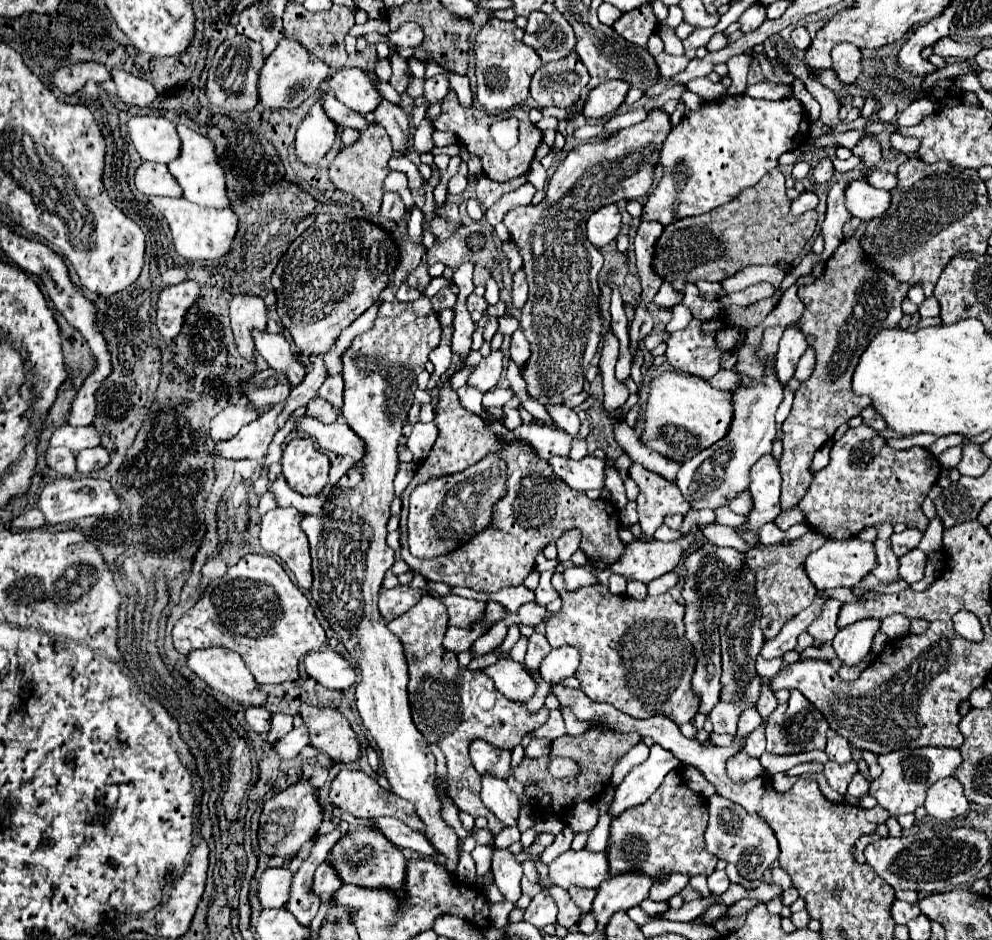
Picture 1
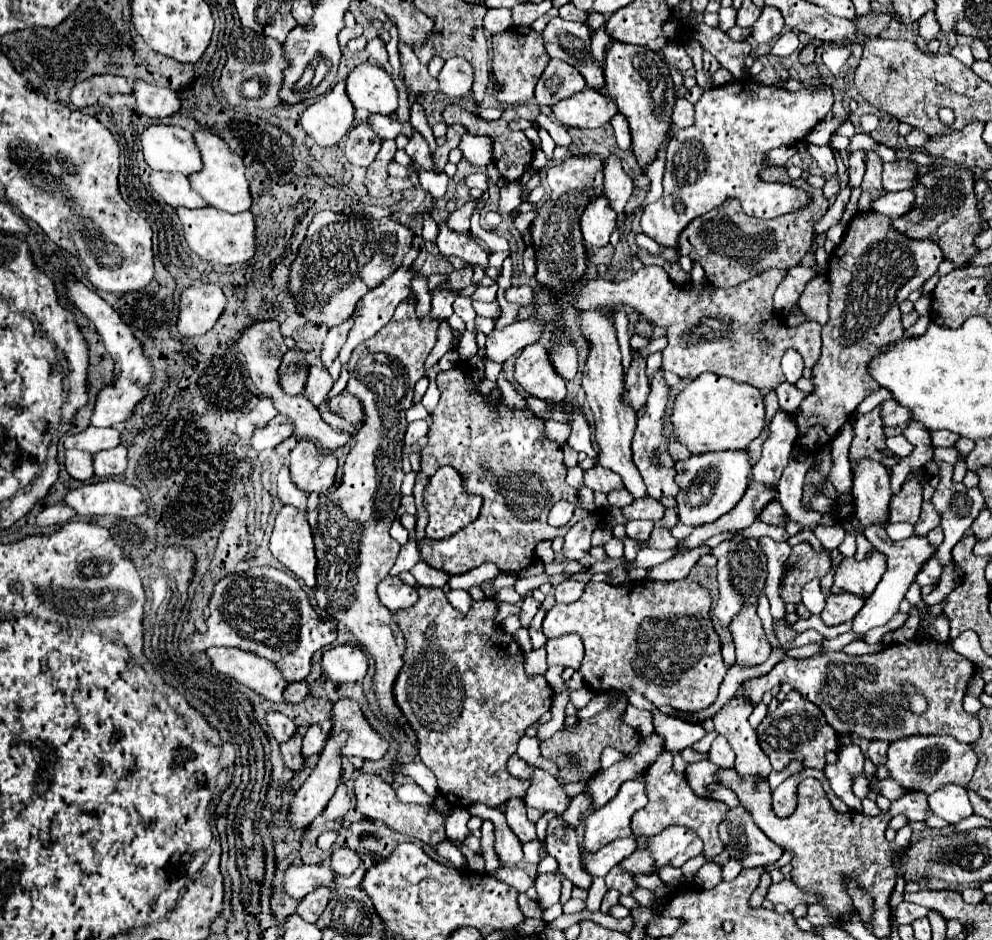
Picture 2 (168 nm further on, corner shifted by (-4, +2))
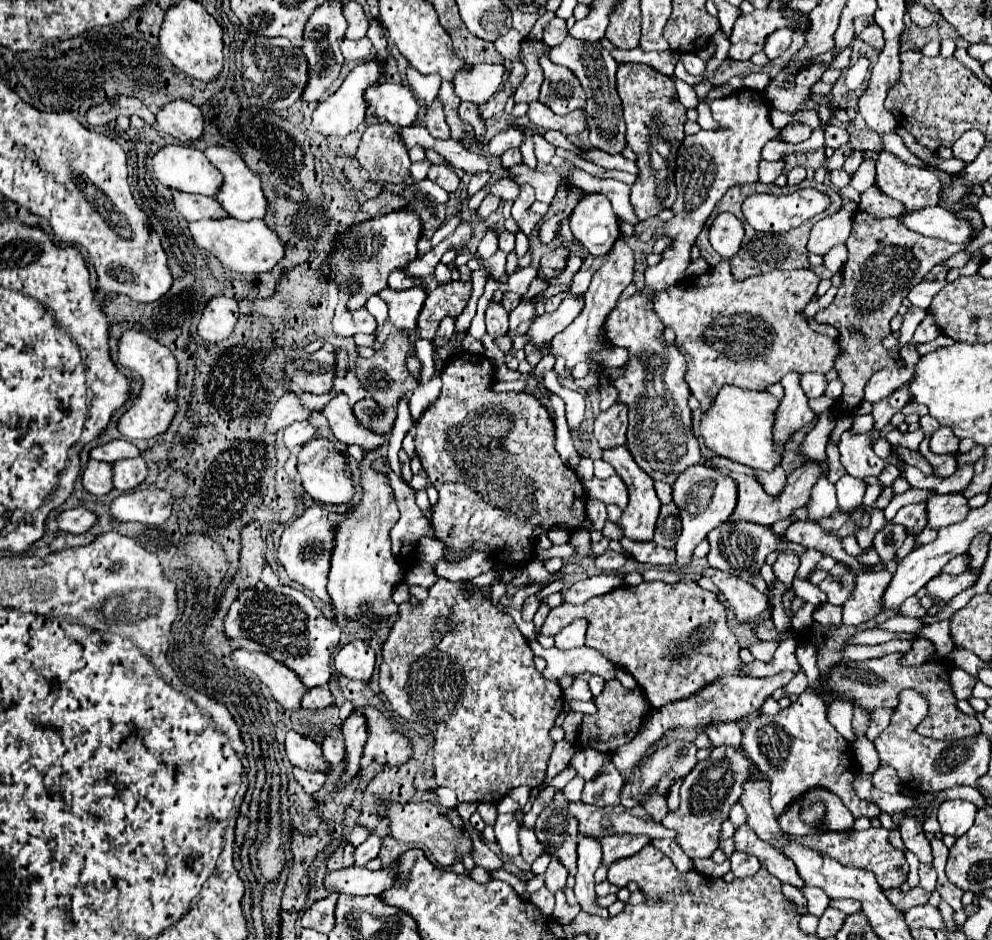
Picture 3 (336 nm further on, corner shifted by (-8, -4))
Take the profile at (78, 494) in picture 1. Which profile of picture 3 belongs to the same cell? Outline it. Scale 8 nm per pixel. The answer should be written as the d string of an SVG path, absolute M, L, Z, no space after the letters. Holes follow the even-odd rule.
M130 490L108 504L108 512L120 522L162 524L172 514L172 498L164 490Z

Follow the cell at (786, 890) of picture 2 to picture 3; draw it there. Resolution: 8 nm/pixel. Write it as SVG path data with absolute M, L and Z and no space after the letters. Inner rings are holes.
M830 900L830 906L844 912L844 914L860 912L860 902L852 902L852 900Z

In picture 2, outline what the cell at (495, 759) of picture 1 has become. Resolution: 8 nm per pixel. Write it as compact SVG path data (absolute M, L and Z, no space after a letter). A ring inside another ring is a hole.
M512 756L508 760L508 772L516 778L530 780L532 788L528 788L524 796L526 806L538 808L540 812L556 812L556 814L564 814L568 810L570 804L568 794L564 792L562 784L546 770L534 768L524 760L520 760L518 756Z

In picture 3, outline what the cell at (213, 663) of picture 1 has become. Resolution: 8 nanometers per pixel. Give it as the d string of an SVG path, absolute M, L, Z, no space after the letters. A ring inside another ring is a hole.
M234 650L230 658L238 668L252 672L262 684L266 684L282 708L300 708L300 698L308 688L304 688L300 678L296 678L296 674L292 674L292 670L284 664L268 658L268 654L254 654L246 650Z

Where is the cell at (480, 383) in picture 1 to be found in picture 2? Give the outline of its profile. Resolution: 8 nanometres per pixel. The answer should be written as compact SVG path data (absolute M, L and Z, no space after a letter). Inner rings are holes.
M528 318L522 322L514 322L502 330L494 330L486 338L488 358L504 364L510 356L522 352L526 346L536 344L544 332L544 322L538 318Z

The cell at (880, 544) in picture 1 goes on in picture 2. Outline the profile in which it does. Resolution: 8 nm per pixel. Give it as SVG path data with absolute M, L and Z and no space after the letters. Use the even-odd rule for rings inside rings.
M860 458L854 462L854 504L860 526L880 524L886 528L890 502L890 476L882 462Z

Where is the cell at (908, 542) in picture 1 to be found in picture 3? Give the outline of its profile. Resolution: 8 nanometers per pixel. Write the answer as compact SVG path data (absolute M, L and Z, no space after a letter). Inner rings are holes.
M934 494L926 504L928 528L944 528L956 524L968 514L968 500L962 494Z

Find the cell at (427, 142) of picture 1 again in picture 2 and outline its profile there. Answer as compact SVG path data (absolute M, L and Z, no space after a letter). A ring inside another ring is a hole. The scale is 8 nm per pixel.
M448 58L438 76L440 92L448 96L464 96L474 84L474 68L462 58Z

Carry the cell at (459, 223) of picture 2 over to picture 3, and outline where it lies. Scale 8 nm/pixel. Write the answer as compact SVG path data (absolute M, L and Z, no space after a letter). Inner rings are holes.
M486 196L486 198L482 200L482 204L480 204L480 208L476 210L476 216L478 216L480 220L490 218L490 214L496 212L498 204L500 204L500 198L498 198L498 196Z

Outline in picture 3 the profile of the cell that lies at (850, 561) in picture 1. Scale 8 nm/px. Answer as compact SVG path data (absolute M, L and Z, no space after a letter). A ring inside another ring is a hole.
M888 570L858 574L854 590L844 604L844 624L858 626L874 618L880 612L880 594L884 594L890 578L892 574Z

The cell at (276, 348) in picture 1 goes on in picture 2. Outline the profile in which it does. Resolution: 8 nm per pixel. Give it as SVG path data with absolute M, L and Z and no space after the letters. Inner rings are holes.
M312 366L310 372L308 372L304 396L306 396L316 408L320 408L322 404L328 402L328 392L330 392L332 384L334 384L334 380L332 380L332 376L328 374L328 370L324 370L324 368L318 370L316 366Z

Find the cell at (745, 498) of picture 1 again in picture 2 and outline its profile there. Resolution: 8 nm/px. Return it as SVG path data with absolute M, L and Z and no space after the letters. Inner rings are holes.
M770 502L770 504L762 510L760 520L766 522L766 524L770 524L770 526L786 526L788 516L786 516L784 508L780 506L780 502Z

